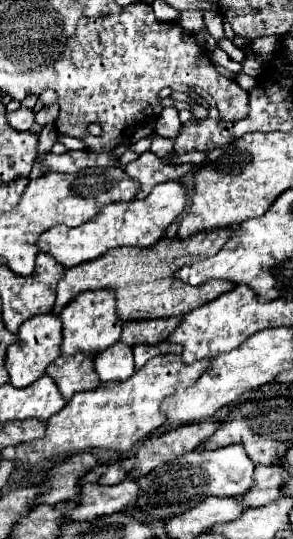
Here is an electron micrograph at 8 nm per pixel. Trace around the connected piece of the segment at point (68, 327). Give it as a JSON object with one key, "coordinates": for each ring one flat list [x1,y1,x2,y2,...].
{"coordinates":[[109,290,81,292,77,298,73,298,63,308,59,318,63,322,63,342,61,342,61,354,63,356,73,356,77,352,99,354,99,352,107,350,109,346,117,344,121,338,123,322,115,314,115,296]]}

